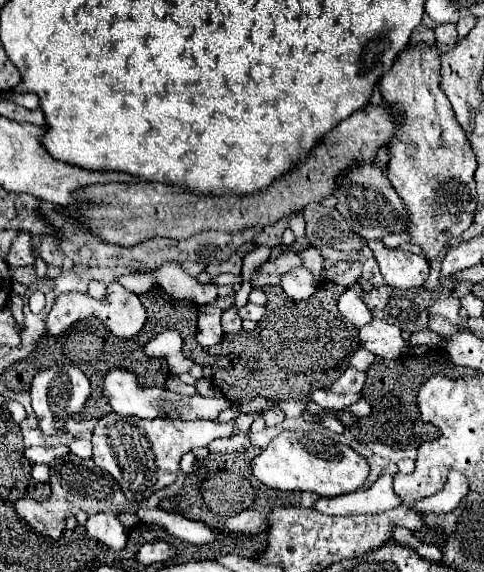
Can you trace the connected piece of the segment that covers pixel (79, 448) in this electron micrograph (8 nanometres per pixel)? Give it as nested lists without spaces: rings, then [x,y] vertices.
[[[73,439],[73,443],[69,445],[69,449],[75,455],[83,457],[83,459],[89,459],[91,457],[91,441],[89,439]]]

